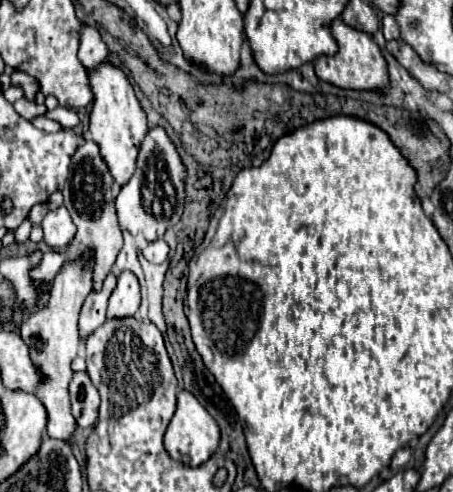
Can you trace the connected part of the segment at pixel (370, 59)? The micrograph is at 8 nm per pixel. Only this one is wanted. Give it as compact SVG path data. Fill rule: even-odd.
M333 20L331 22L331 36L337 40L339 50L333 56L319 56L313 62L315 74L321 80L331 82L339 88L381 90L381 92L385 92L385 88L387 88L387 62L385 62L379 46L373 42L373 38L365 32L359 32L359 30L343 24L343 20Z

